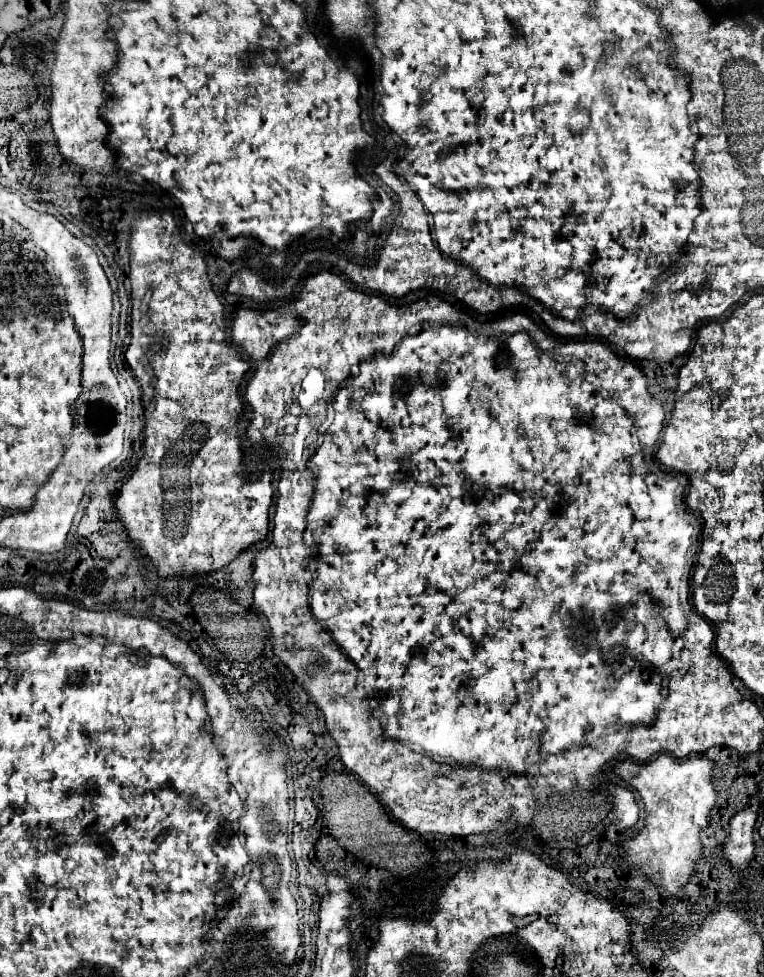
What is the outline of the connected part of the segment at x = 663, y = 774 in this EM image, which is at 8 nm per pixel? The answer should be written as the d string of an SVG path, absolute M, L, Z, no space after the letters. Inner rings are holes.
M660 753L656 759L640 763L640 761L622 761L616 765L616 773L624 779L624 781L634 781L634 789L638 791L638 795L642 795L642 801L646 805L646 825L642 831L636 833L634 839L630 839L628 843L624 843L624 853L628 855L628 861L636 863L642 867L642 871L658 885L666 887L666 891L670 895L674 895L678 891L678 887L682 887L696 861L700 859L700 837L698 831L702 827L708 825L710 819L710 809L716 803L716 791L712 787L712 777L714 777L714 763L708 759L686 759L686 761L678 761L674 757L668 757L666 753Z

